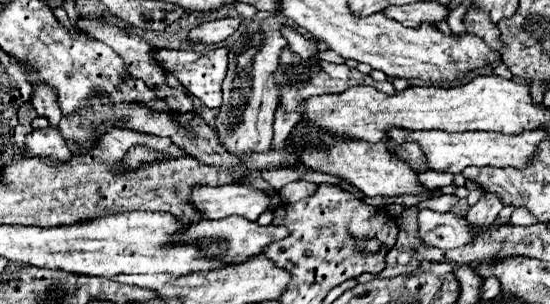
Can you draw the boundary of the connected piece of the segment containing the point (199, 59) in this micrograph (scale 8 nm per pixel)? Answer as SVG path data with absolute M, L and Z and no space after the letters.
M220 45L216 49L198 53L198 51L182 51L182 49L158 49L156 61L166 67L166 71L174 73L182 87L200 99L206 107L220 107L222 103L222 81L228 69L228 47Z

